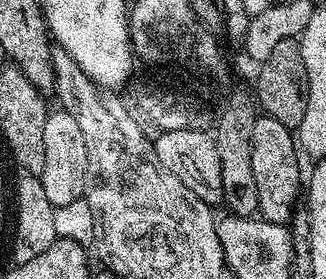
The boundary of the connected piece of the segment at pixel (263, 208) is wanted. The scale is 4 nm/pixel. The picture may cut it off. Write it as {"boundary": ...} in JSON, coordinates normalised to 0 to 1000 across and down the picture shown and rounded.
{"boundary":[[[788,416],[779,470],[767,470],[767,588],[779,609],[779,656],[791,670],[791,763],[807,789],[844,806],[883,806],[896,767],[911,760],[908,703],[926,692],[917,559],[899,466],[837,419]]]}

